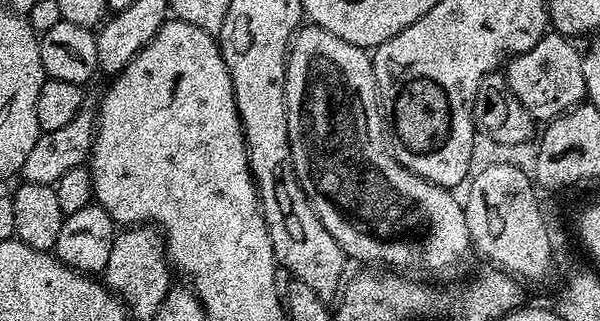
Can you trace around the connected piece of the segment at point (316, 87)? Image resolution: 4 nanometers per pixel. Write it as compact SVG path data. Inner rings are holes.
M305 24L294 33L290 44L289 53L285 56L285 103L287 104L287 132L291 144L293 167L297 173L299 184L309 198L309 203L315 208L323 228L335 236L335 240L345 249L350 259L358 258L361 264L380 264L385 268L405 268L401 266L418 266L421 270L441 270L444 266L453 266L465 253L470 253L471 239L467 232L467 220L462 203L452 198L450 191L444 186L437 186L428 182L426 178L415 176L403 164L393 158L392 149L387 148L387 126L383 121L381 107L377 101L375 76L373 75L372 57L362 47L351 44L321 26Z

